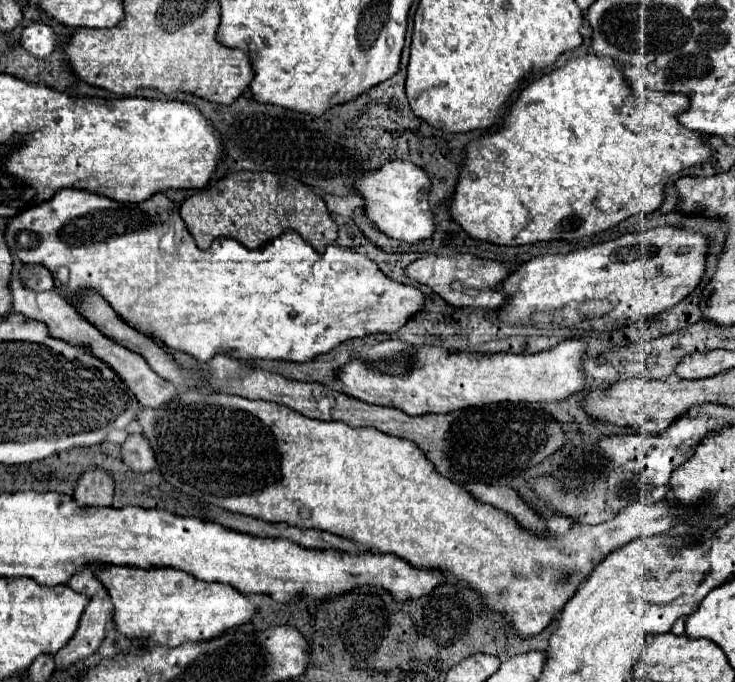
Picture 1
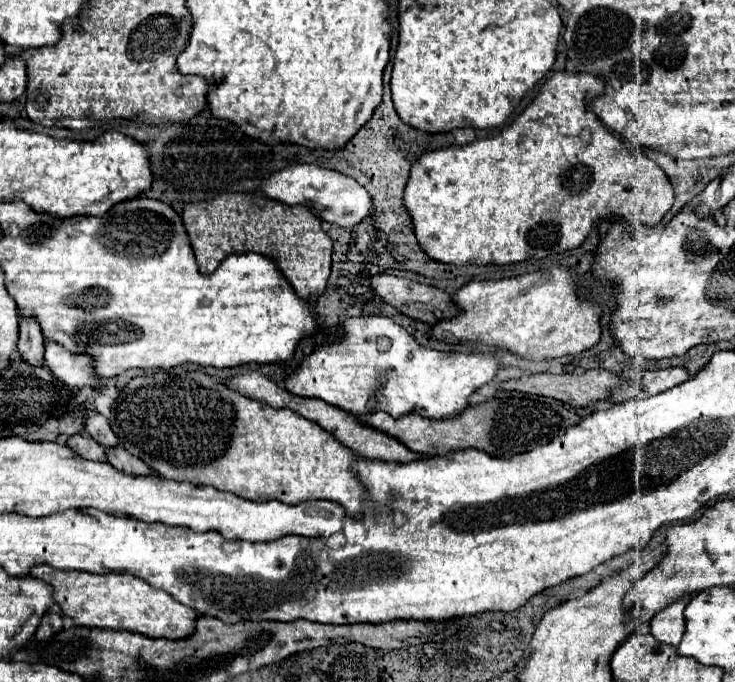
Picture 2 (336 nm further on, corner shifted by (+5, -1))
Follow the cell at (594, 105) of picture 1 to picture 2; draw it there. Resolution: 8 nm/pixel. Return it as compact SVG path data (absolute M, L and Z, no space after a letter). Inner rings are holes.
M555 72L541 88L539 96L525 108L525 112L513 122L509 124L505 130L501 130L497 136L491 138L481 138L475 140L471 144L465 146L451 146L445 150L433 150L423 154L411 168L411 176L405 188L405 206L413 218L415 224L415 234L417 234L417 242L419 246L437 262L445 262L445 264L467 264L467 262L475 262L475 264L511 264L511 262L523 262L529 258L547 258L551 254L559 254L565 250L573 250L577 246L583 244L583 240L589 236L589 230L593 226L593 222L597 218L609 216L609 214L619 214L625 216L629 222L635 220L643 220L645 224L657 224L673 206L675 202L675 192L673 192L673 184L669 180L669 176L647 156L639 154L639 152L631 152L631 148L625 146L625 142L615 136L613 132L609 132L599 118L595 116L595 112L591 110L589 103L595 96L603 94L605 84L599 78L593 78L587 72Z

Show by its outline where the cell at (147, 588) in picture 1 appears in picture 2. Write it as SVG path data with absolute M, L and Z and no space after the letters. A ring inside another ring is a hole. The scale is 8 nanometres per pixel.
M47 564L35 566L31 576L49 582L55 590L55 602L61 606L63 614L71 616L77 626L87 628L111 628L139 632L147 638L167 638L179 640L195 632L197 612L183 606L171 594L161 588L151 588L145 580L131 574L91 574L91 572L63 572Z

